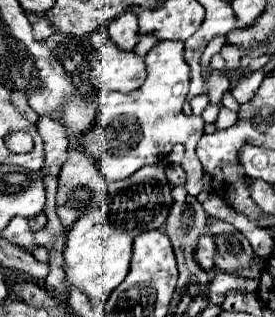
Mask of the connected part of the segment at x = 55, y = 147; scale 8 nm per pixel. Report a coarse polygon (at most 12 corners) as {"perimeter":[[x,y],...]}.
{"perimeter":[[37,121],[45,165],[41,175],[57,177],[69,149],[65,125]]}

